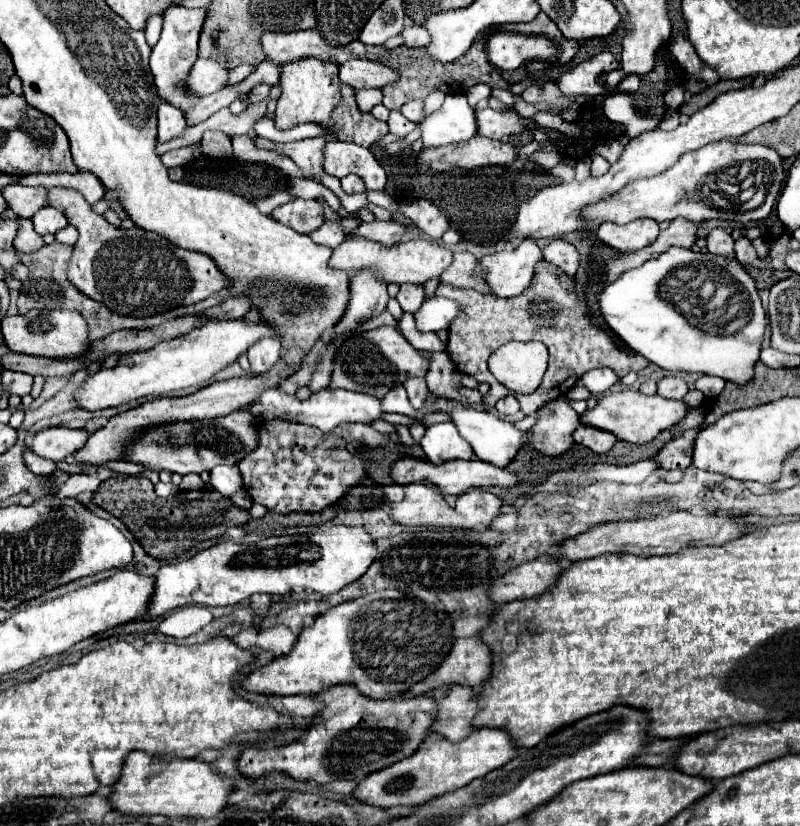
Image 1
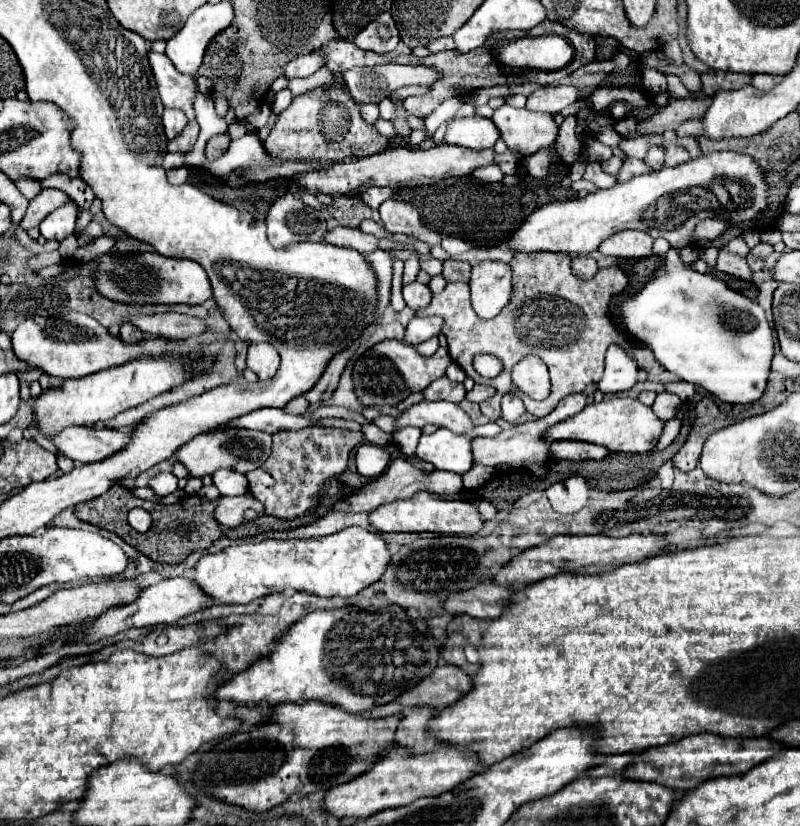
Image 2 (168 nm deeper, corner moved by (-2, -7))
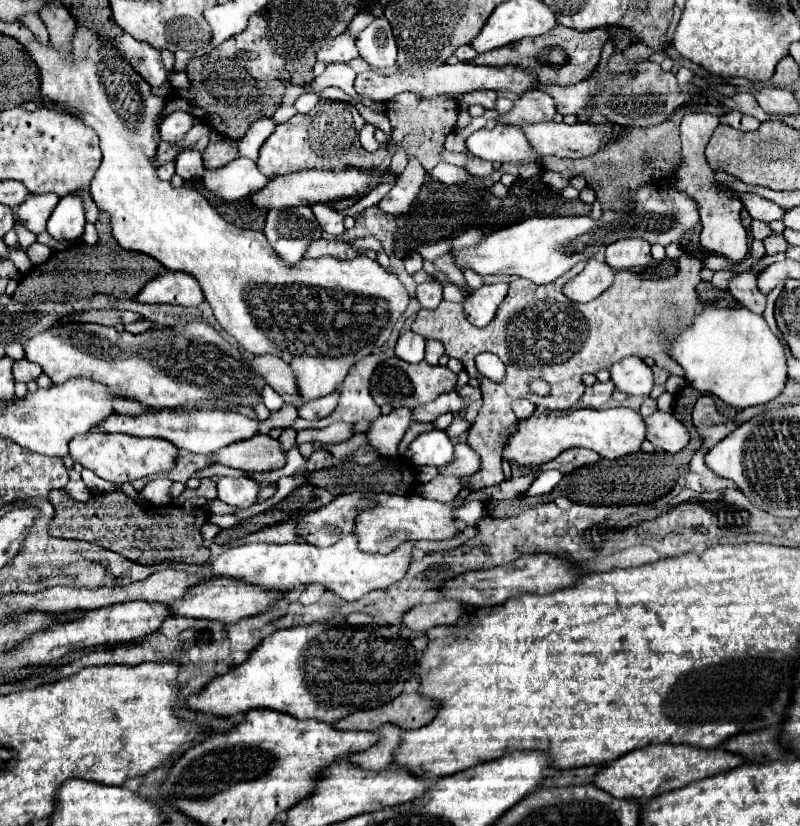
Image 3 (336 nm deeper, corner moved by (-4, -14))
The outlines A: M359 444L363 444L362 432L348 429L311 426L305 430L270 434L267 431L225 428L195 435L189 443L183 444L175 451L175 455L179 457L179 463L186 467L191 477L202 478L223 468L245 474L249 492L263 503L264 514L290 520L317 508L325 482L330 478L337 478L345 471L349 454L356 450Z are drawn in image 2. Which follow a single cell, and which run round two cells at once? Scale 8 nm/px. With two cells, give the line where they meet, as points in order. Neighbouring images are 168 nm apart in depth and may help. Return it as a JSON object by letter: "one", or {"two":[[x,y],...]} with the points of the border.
{"A":{"two":[[272,434],[269,455],[260,466],[244,473]]}}

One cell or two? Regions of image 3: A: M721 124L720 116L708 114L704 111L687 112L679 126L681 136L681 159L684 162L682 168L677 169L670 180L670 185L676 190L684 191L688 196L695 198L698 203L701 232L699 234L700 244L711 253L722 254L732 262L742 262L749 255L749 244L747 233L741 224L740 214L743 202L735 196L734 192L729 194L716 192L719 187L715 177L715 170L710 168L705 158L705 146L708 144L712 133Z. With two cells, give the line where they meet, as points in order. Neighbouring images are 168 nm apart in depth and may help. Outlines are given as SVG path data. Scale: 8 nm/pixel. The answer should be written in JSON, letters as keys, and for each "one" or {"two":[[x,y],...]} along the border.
{"A":"one"}

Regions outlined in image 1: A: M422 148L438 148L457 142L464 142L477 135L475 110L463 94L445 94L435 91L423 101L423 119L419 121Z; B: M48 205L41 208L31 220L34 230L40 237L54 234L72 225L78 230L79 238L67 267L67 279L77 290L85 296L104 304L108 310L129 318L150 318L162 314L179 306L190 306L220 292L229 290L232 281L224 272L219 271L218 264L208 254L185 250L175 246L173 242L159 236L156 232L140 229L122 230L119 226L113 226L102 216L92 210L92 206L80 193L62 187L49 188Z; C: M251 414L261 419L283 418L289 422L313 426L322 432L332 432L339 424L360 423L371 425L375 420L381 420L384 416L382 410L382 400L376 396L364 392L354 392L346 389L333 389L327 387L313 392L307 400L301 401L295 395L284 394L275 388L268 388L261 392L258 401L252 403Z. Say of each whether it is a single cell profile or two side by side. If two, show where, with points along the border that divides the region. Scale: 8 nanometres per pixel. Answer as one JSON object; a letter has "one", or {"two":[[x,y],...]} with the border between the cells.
{"A":{"two":[[447,94],[443,102],[435,110],[423,117]]},"B":{"two":[[49,206],[56,207],[69,224]]},"C":"one"}

